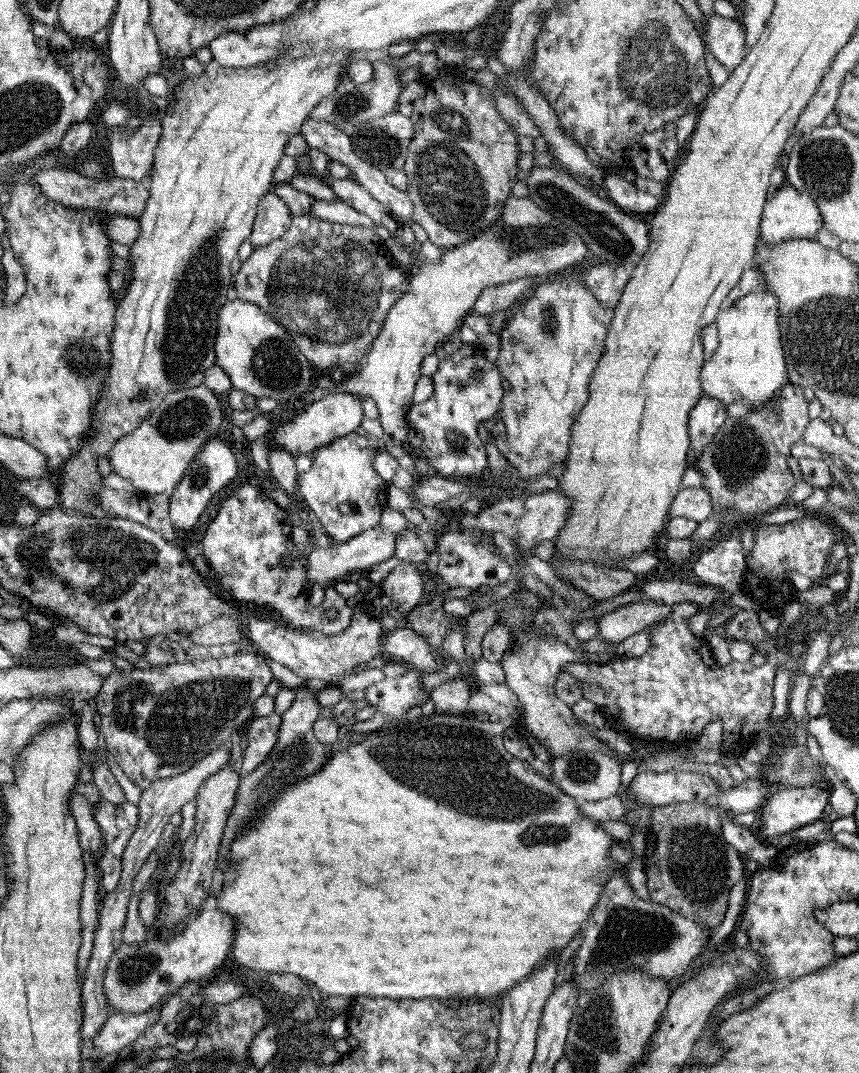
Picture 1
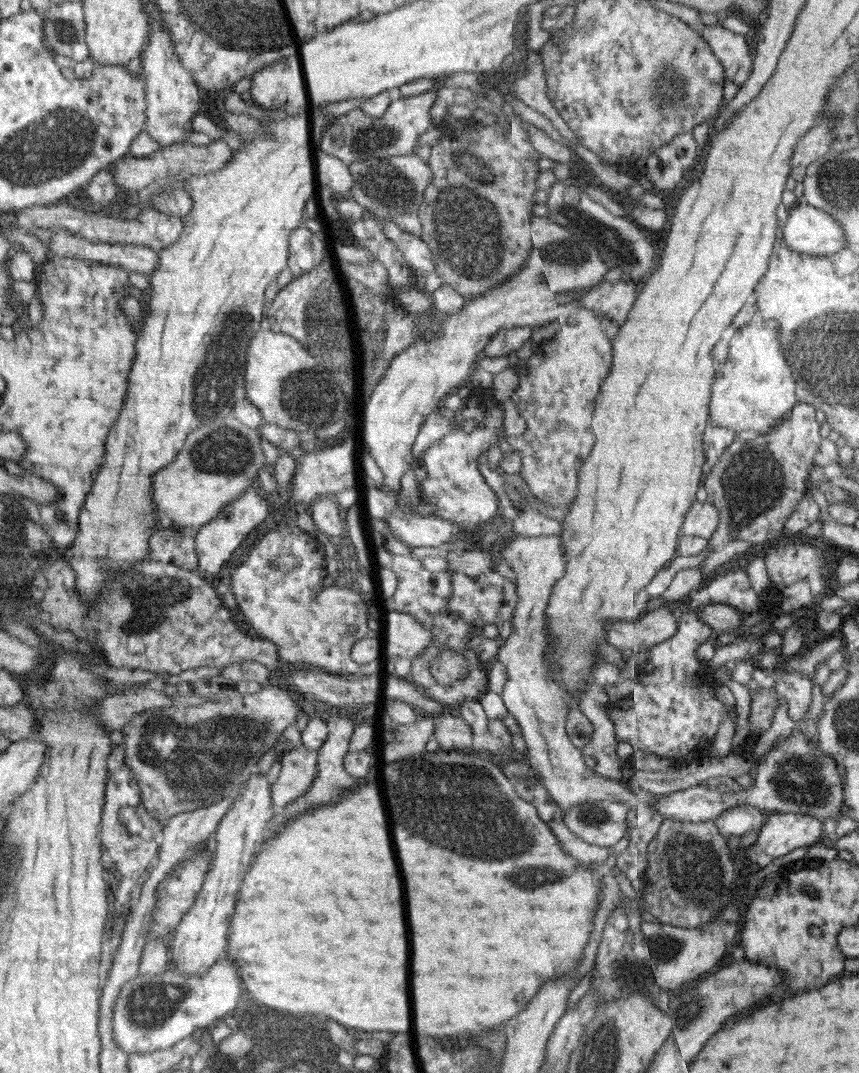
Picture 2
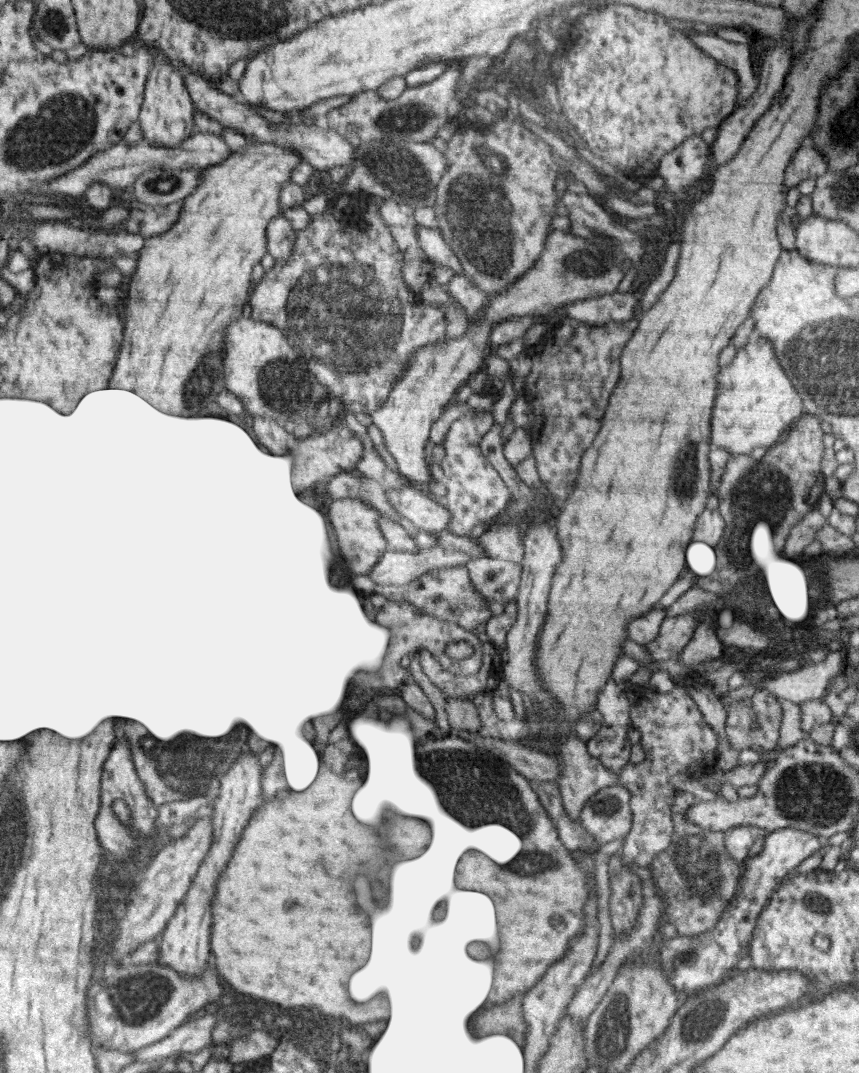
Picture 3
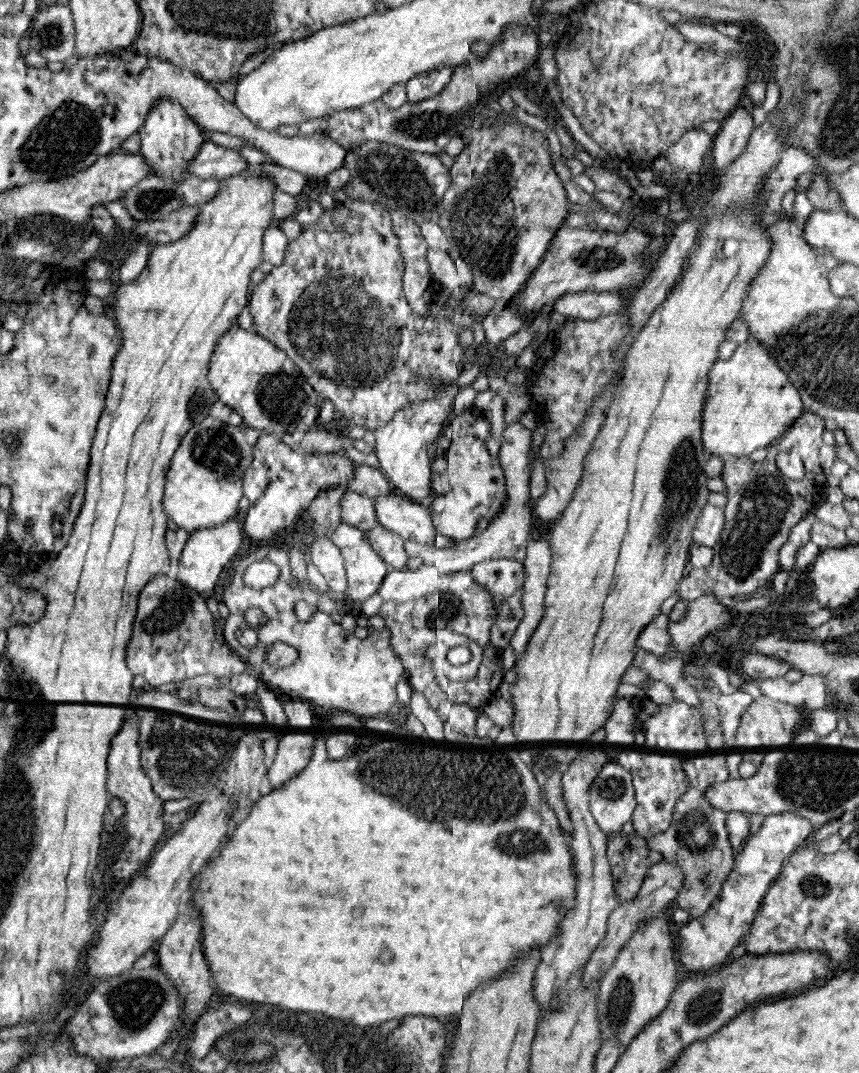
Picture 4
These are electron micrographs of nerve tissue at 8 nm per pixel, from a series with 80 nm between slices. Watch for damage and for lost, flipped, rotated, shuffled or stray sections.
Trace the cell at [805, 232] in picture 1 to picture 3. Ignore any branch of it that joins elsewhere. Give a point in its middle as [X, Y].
[831, 242]

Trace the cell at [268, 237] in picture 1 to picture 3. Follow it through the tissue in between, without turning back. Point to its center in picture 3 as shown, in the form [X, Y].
[282, 235]

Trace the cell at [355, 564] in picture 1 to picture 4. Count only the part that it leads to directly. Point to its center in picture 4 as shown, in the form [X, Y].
[507, 537]

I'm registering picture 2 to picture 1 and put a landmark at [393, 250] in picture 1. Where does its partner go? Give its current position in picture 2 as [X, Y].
[398, 290]

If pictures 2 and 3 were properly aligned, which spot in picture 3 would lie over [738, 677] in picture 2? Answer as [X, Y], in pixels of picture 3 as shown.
[746, 688]

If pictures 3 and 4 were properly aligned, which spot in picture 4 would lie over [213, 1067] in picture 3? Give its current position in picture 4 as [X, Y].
[213, 1070]

